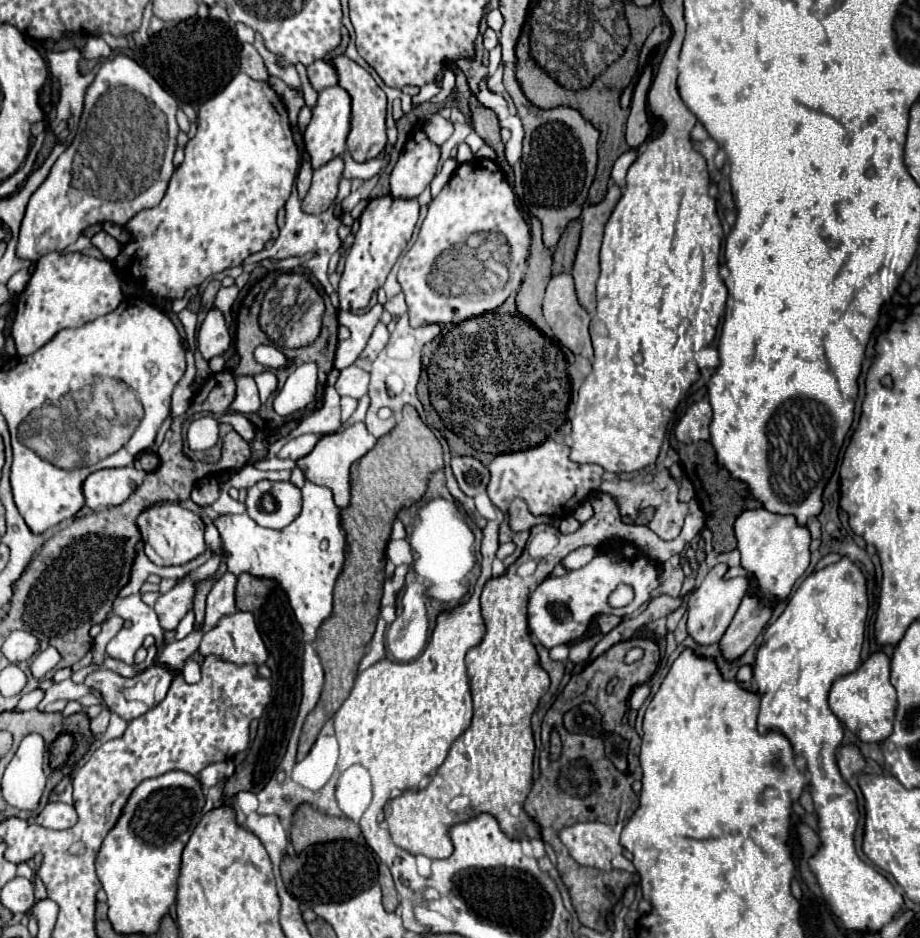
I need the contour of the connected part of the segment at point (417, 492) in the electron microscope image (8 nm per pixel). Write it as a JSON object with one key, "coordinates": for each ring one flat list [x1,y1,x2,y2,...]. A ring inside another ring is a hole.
{"coordinates":[[407,405,403,407,403,417,397,427,389,435,381,437,367,457,359,459,357,471,351,475,351,505,343,511,343,529,347,533,345,567,335,585,333,615,321,625,319,637,315,641,315,649,325,669,325,687,319,705,307,715,303,725,297,761,301,761,311,751,323,723,333,717,349,697,357,677,359,661,365,655,365,645,373,639,385,583,385,549,391,537,393,521,401,509,411,507,425,495,429,477,441,469,441,443,421,421,417,411]]}

